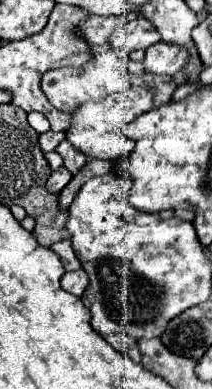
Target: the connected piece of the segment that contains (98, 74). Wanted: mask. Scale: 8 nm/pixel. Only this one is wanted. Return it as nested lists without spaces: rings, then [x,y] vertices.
[[[111,48],[105,52],[105,56],[95,56],[91,58],[91,62],[87,62],[85,66],[81,68],[75,68],[75,66],[69,66],[69,68],[57,68],[57,70],[51,70],[43,76],[43,82],[41,82],[41,88],[47,96],[47,100],[61,112],[71,112],[75,110],[77,106],[81,106],[83,102],[89,102],[89,100],[99,100],[103,96],[109,96],[109,94],[115,94],[115,92],[121,92],[127,88],[131,76],[127,74],[127,62],[129,62],[129,52],[127,50],[117,50],[117,48]]]

